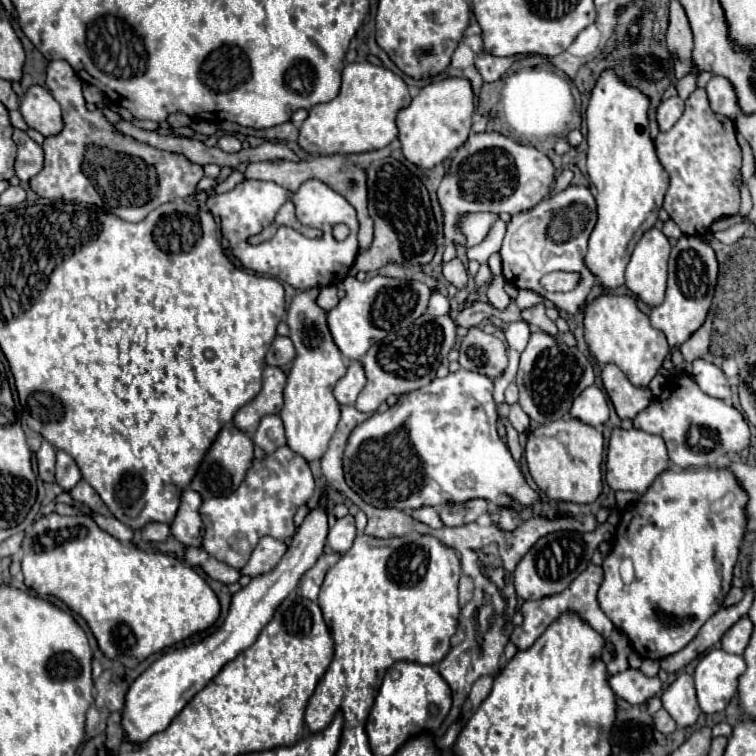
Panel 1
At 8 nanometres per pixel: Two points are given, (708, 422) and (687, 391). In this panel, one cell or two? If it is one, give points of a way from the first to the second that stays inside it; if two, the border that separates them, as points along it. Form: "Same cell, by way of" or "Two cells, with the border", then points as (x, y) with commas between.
Same cell, by way of (704, 405)

